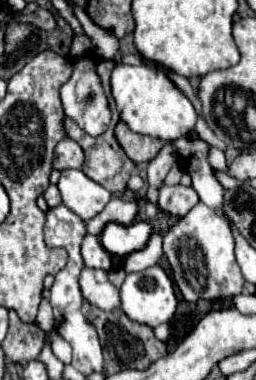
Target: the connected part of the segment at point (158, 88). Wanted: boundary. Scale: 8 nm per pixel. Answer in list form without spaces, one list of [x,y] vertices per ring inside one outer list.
[[[116,64],[110,74],[110,88],[116,108],[120,112],[120,120],[126,122],[132,132],[168,142],[188,136],[196,124],[198,116],[192,102],[162,72],[156,72],[144,64]]]

